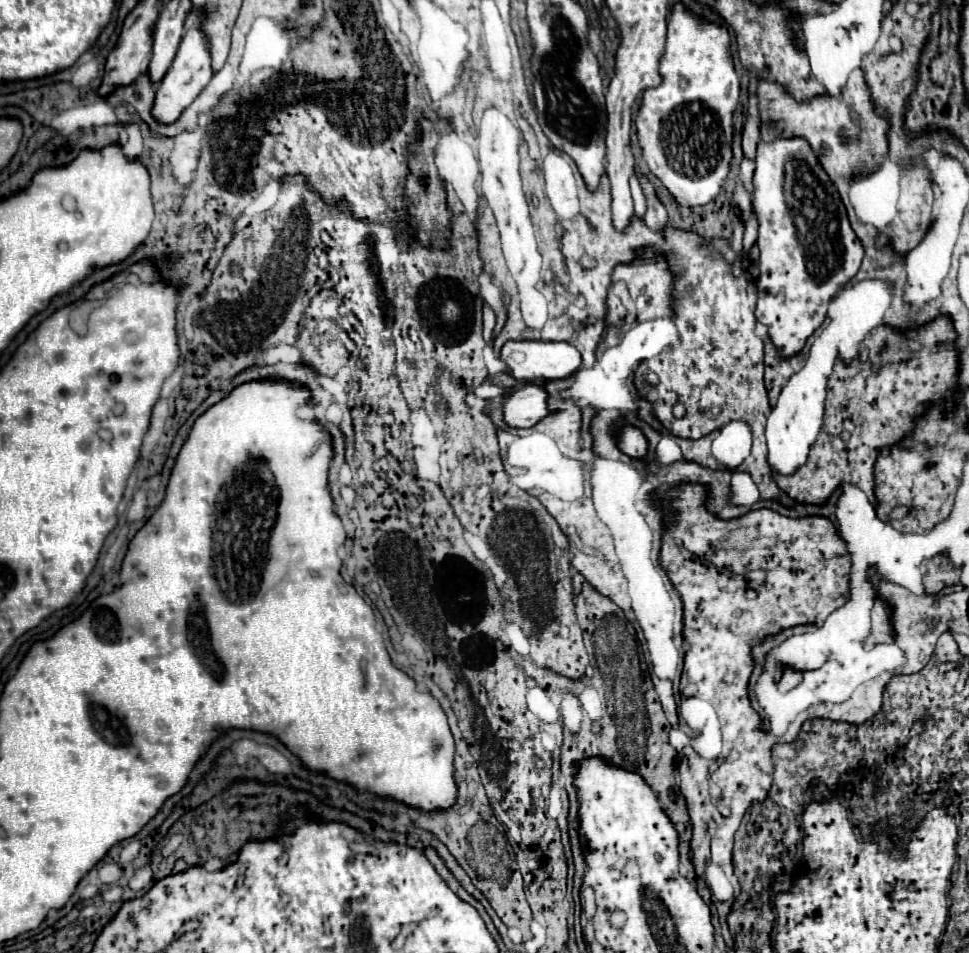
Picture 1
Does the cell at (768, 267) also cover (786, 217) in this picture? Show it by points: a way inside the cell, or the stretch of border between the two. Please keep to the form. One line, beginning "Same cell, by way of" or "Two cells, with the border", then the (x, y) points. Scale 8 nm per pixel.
Same cell, by way of (787, 232)

